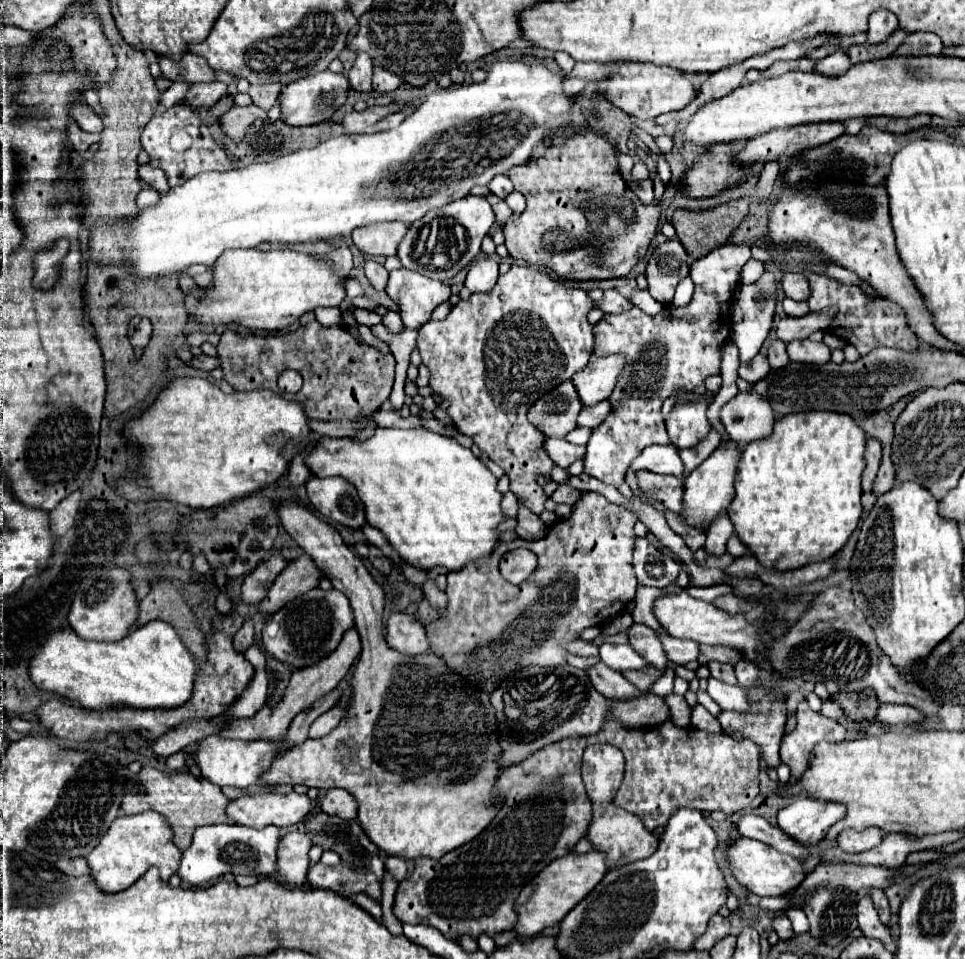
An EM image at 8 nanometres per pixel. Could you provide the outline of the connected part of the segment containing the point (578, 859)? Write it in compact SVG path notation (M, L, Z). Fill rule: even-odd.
M588 852L588 854L568 854L550 862L522 892L518 898L518 924L514 930L518 936L536 936L544 928L554 926L560 922L578 902L582 902L588 892L604 878L604 854L602 852Z

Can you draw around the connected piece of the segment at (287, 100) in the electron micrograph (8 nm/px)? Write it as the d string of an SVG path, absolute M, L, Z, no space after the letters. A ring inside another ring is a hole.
M318 72L302 80L296 80L286 88L282 88L280 92L282 120L288 126L314 126L320 122L328 122L332 114L346 104L348 90L350 90L348 78L344 74L334 74L334 72Z

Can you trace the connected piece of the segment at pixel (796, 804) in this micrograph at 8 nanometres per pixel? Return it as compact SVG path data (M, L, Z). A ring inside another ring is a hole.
M800 796L778 812L778 828L802 844L818 844L830 826L844 818L844 812L842 804Z

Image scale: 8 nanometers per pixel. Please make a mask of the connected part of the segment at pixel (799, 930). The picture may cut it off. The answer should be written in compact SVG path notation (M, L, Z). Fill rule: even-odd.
M789 909L786 912L788 918L792 922L794 932L796 934L804 934L810 930L810 925L804 911L801 909Z

